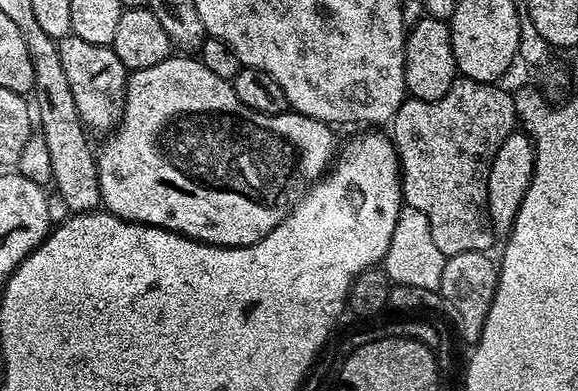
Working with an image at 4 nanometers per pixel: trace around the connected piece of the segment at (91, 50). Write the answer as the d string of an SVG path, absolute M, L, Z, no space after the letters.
M73 34L57 41L57 45L60 66L64 66L64 74L68 78L68 90L72 90L72 98L76 98L76 110L83 125L91 133L106 131L109 133L117 129L122 123L122 111L126 105L128 70L124 62L116 58L113 47L84 42L84 38Z

